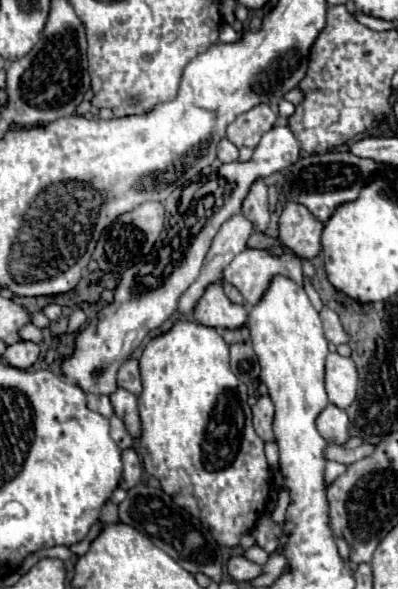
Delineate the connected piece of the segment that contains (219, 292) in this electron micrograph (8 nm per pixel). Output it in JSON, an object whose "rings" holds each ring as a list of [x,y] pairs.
{"rings":[[[214,282],[206,288],[202,298],[194,306],[192,316],[200,324],[212,326],[216,330],[240,328],[246,322],[246,308],[238,306],[238,304],[232,304],[224,294],[222,284]]]}

